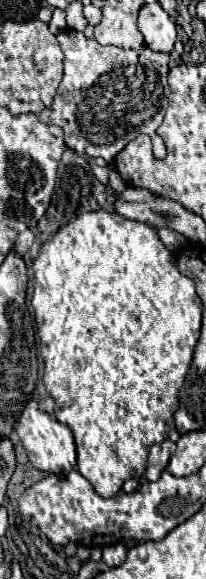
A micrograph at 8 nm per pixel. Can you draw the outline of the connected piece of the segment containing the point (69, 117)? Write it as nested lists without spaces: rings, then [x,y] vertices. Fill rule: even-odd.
[[[66,30],[56,38],[64,52],[64,78],[58,86],[52,106],[38,114],[40,122],[60,126],[64,130],[66,146],[74,152],[84,154],[88,158],[102,156],[106,162],[114,160],[116,154],[140,134],[156,134],[156,128],[162,124],[168,108],[168,54],[158,54],[150,48],[124,50],[116,46],[100,46],[94,38],[86,38],[82,32],[76,30]]]

